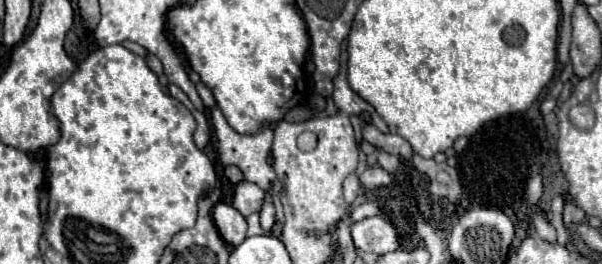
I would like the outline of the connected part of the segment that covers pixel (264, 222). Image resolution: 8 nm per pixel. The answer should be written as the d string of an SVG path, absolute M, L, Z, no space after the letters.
M268 193L268 199L264 201L262 209L260 209L260 225L264 231L270 231L272 225L274 225L274 205L272 205L272 199L270 199L272 193Z

